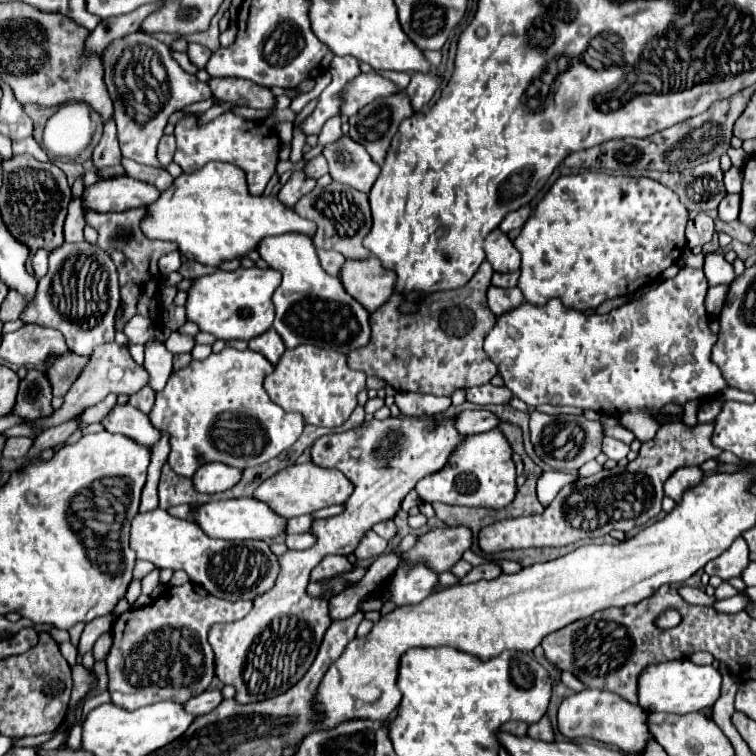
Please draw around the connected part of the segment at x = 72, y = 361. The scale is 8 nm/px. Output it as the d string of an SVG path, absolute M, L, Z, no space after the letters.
M66 351L64 355L58 355L46 369L48 381L52 385L52 393L56 397L64 397L70 385L78 379L80 371L84 369L84 363L88 363L88 357L72 355L72 351Z

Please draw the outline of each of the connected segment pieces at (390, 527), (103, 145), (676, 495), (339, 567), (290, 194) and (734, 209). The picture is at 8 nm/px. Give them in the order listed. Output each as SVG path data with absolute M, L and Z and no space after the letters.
M394 521L378 523L372 531L374 531L374 533L378 533L378 535L380 535L382 539L386 539L386 541L390 541L390 539L394 539L394 537L396 537L396 525L394 525Z
M108 121L104 125L104 135L100 139L100 143L94 147L94 155L92 155L92 163L94 169L104 169L104 167L114 167L120 165L122 153L118 147L118 139L116 139L116 125L114 121Z
M680 467L664 483L664 493L668 497L672 497L676 503L680 503L684 491L690 487L696 487L702 479L704 479L704 473L700 467Z
M326 555L326 559L322 559L322 563L314 567L310 579L324 581L324 579L332 579L340 573L348 573L348 571L352 571L352 563L344 555Z
M294 171L292 177L288 179L288 183L280 189L278 199L280 199L280 203L284 203L286 207L294 207L296 201L298 201L302 195L306 195L308 191L314 189L314 185L316 185L314 179L308 179L304 173L296 173L296 171Z
M726 195L718 207L718 215L722 221L734 221L740 213L740 195Z

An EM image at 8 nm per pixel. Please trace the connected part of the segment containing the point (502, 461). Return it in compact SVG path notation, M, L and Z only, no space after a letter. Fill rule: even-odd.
M500 429L480 435L470 435L450 457L448 465L418 481L416 491L424 501L442 501L448 505L466 507L506 507L516 495L516 467L512 463L512 449Z

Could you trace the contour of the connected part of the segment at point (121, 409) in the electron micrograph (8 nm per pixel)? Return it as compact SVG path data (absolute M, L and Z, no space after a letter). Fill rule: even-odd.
M114 405L100 425L110 433L122 433L146 447L152 447L160 439L160 431L152 427L148 415L132 405Z

